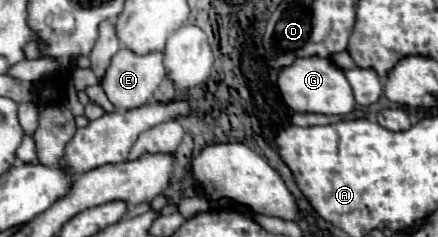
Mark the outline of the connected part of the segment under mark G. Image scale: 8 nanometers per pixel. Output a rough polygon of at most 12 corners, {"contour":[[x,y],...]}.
{"contour":[[299,58],[277,86],[295,112],[349,114],[355,98],[331,58]]}

